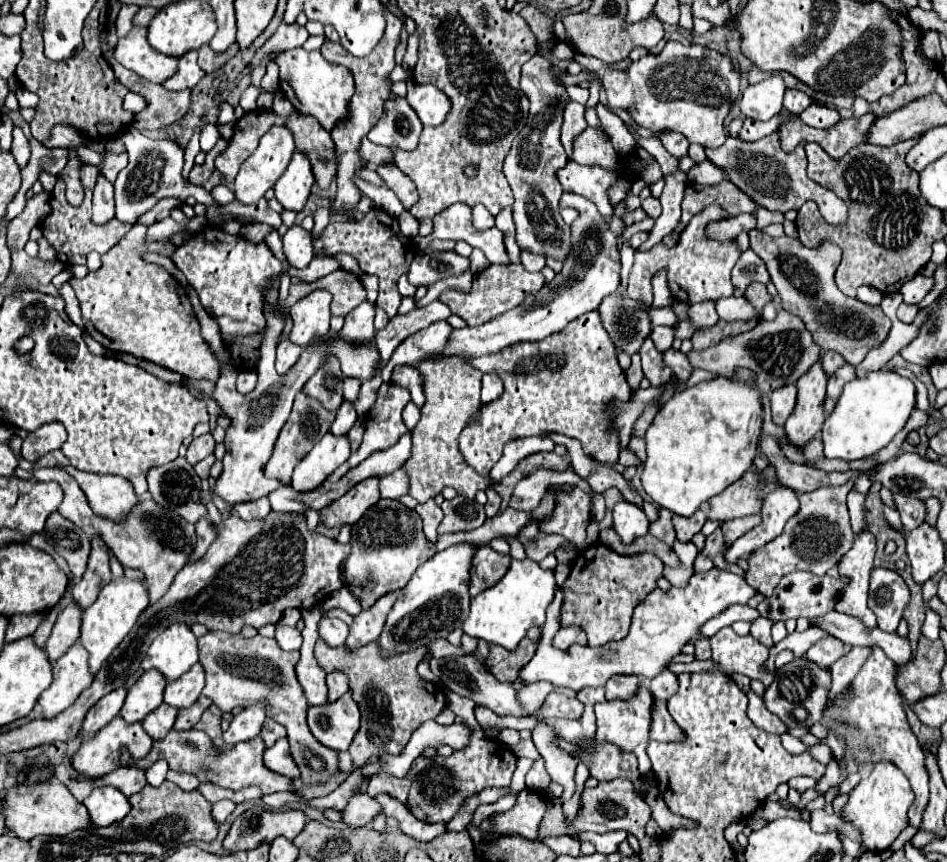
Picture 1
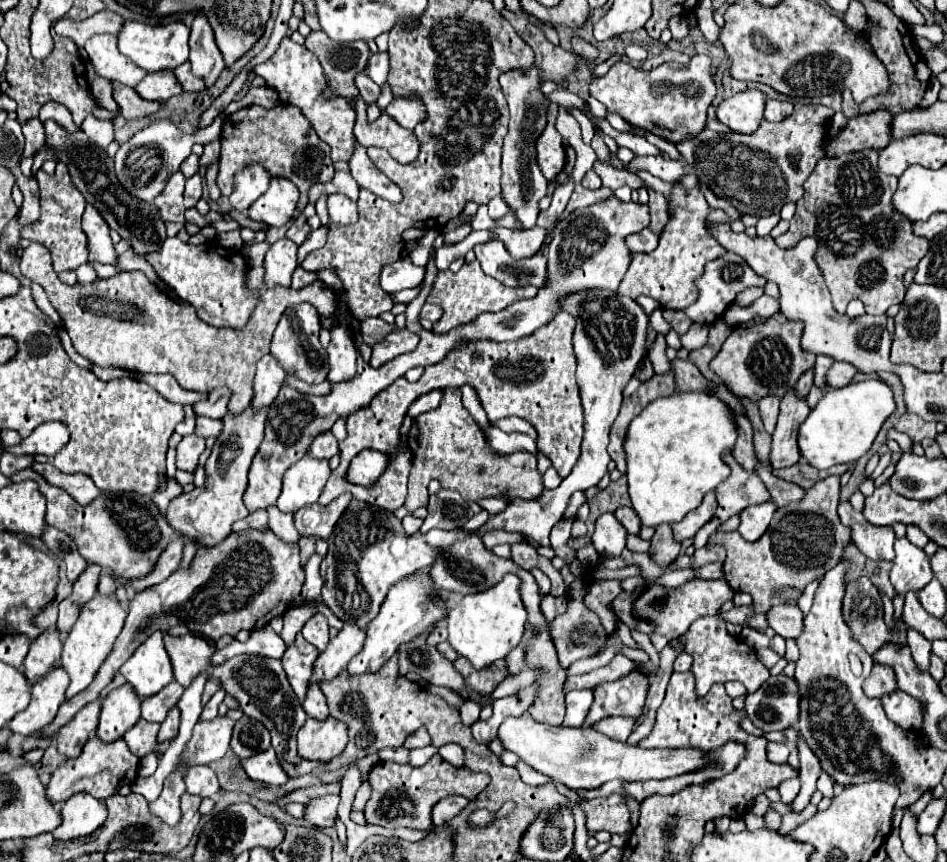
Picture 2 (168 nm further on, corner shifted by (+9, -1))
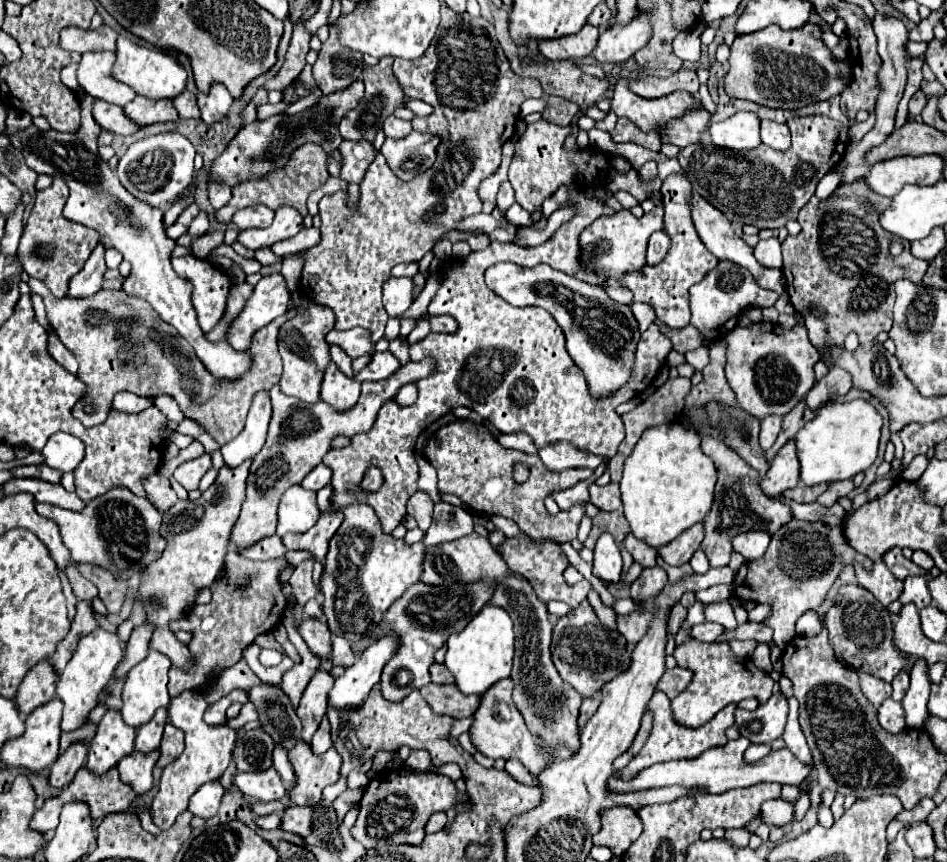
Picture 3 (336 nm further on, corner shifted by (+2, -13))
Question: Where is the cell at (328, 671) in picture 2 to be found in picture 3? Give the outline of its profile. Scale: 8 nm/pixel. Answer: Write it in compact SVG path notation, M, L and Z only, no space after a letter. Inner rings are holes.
M321 668L313 676L313 680L309 682L309 686L301 698L301 704L297 708L297 716L303 722L301 738L305 742L311 742L313 732L319 728L319 722L327 712L327 692L331 690L331 684L335 684L335 676Z

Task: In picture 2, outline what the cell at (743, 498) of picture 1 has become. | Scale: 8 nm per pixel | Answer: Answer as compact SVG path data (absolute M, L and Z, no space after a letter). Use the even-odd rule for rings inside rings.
M708 492L696 510L688 512L680 522L672 524L674 540L682 542L686 538L692 538L710 520L714 510L716 510L716 498L714 498L714 492Z

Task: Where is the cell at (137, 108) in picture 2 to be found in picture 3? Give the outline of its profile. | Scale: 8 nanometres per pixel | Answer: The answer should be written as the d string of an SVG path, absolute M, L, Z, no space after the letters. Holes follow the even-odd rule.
M97 100L93 106L93 116L103 130L111 130L115 134L129 136L135 130L139 130L139 124L131 124L131 120L127 120L127 114L123 112L123 106L117 104L107 104L103 100Z

